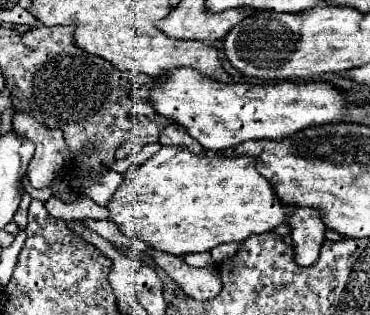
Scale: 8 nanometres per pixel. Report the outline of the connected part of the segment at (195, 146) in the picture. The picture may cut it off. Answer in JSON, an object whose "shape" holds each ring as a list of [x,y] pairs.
{"shape":[[[175,123],[168,125],[162,131],[159,142],[163,146],[185,145],[197,155],[202,155],[204,153],[204,148],[195,141],[182,126]]]}

